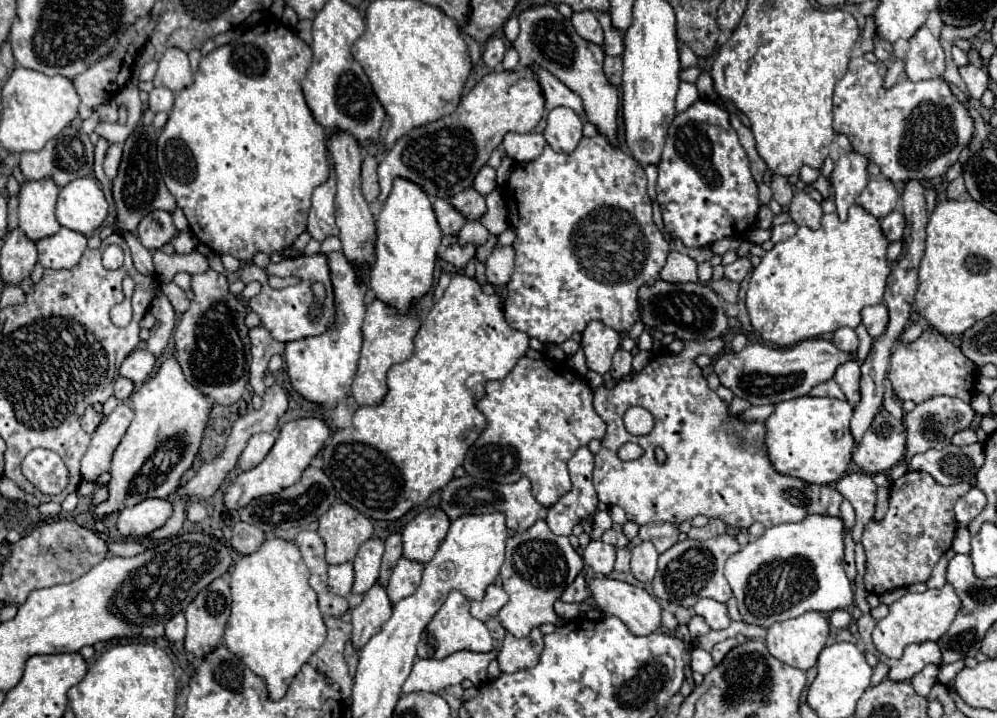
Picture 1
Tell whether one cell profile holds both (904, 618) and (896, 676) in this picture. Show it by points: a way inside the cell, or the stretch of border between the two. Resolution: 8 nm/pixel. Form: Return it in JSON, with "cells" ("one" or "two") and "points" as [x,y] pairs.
{"cells":"two","points":[[893,661],[899,659],[903,655],[903,652],[906,650],[906,647],[908,645],[921,642],[937,641]]}

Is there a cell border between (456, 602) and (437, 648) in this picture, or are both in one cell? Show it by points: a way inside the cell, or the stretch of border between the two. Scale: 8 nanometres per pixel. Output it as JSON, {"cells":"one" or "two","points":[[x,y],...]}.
{"cells":"one","points":[[451,628]]}

